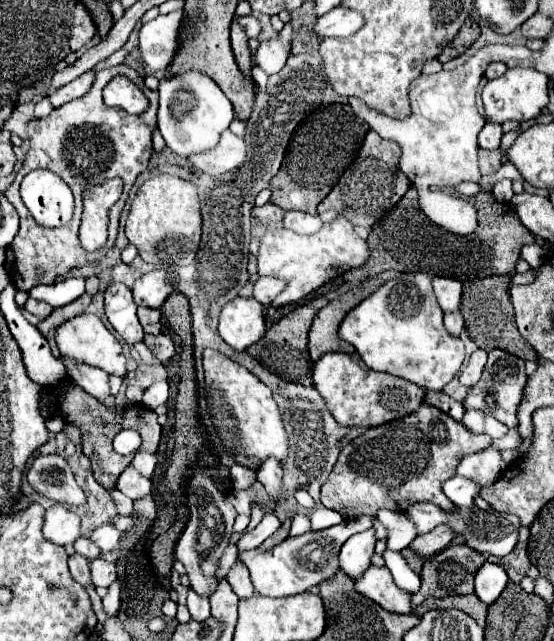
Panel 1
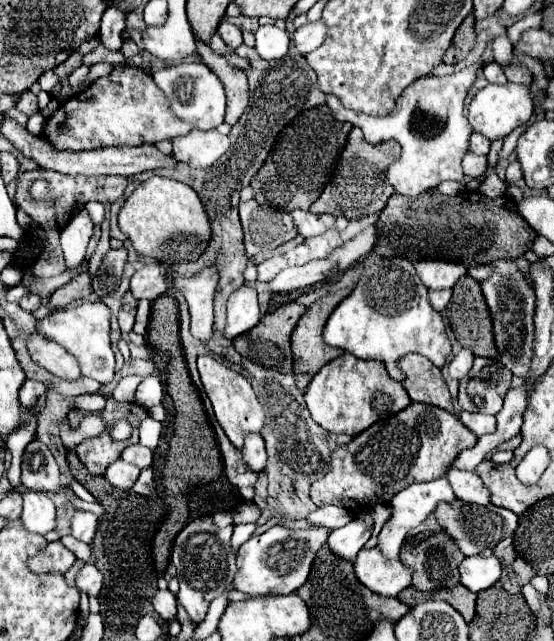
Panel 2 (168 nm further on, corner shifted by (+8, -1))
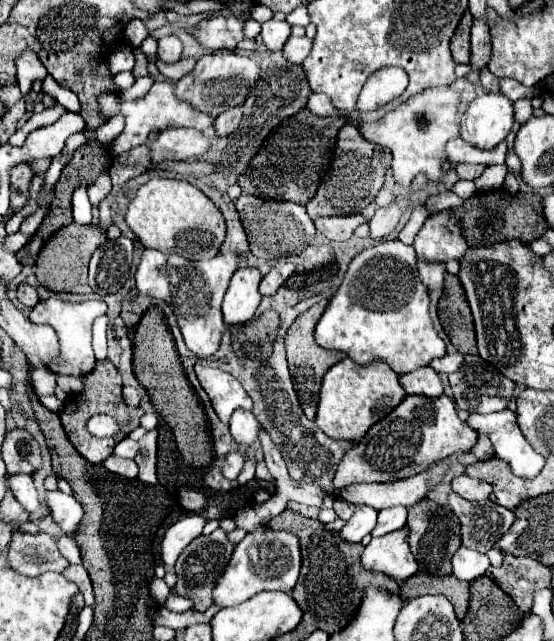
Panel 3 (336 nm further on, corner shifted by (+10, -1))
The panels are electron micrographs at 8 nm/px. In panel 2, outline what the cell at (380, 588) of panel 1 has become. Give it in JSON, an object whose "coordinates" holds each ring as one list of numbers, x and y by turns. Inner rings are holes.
{"coordinates":[[380,547,362,549,354,561,358,579,374,593,396,597,412,581,412,569,400,559,386,559]]}

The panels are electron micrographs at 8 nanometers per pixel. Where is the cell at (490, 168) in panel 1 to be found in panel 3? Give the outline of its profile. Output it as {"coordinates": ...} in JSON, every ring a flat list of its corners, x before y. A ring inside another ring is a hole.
{"coordinates":[[472,163,456,165,456,173,460,179,478,179,484,169,486,169,484,165,472,165]]}

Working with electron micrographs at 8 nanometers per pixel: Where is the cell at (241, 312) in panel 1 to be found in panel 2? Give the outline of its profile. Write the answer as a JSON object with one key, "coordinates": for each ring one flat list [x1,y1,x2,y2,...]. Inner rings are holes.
{"coordinates":[[248,285,238,287,228,297,228,325,224,329,224,335,228,339,234,339,252,329,258,321,260,321,260,309,256,289]]}

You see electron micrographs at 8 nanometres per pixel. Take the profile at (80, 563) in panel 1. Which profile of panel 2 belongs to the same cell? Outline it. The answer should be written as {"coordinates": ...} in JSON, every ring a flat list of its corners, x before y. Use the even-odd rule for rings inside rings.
{"coordinates":[[60,541,48,543,36,557,28,559,28,569,34,573,66,573,74,565,76,557]]}

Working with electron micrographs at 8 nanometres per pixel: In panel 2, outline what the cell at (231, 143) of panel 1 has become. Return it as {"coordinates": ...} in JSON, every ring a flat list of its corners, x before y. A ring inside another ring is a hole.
{"coordinates":[[216,129,212,131,190,131,188,135,172,139,172,157,184,161,190,167,214,165,230,147,230,139]]}

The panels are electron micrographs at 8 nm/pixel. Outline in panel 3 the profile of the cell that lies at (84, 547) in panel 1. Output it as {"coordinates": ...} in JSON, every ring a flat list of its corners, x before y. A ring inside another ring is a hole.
{"coordinates":[[68,535,60,537,60,539,58,539,58,549,60,549,60,553,62,553,62,555,72,563,72,565,82,563,80,547,78,547,78,543,76,543,72,537,68,537]]}

